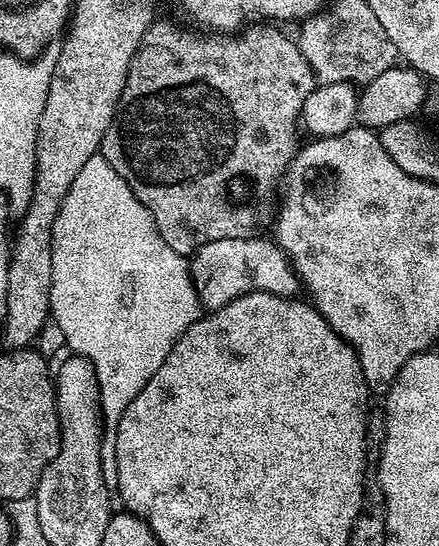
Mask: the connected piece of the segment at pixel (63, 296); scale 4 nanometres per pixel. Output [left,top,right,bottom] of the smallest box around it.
[51,155,199,490]

